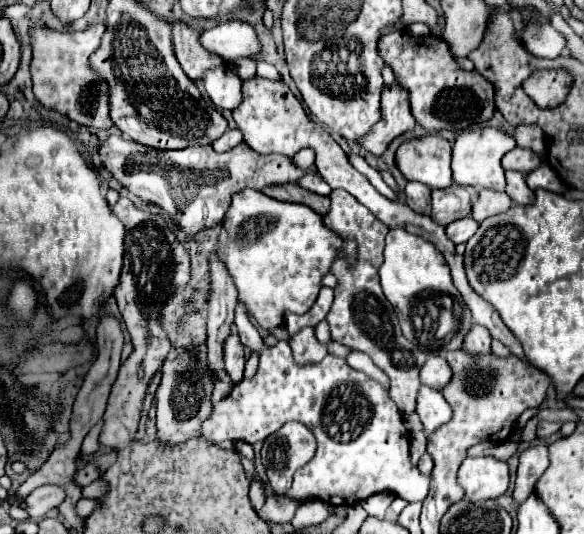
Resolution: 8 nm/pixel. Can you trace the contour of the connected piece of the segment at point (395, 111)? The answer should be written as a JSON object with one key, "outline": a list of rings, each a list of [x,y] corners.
{"outline":[[[394,82],[392,86],[382,88],[382,118],[372,128],[372,132],[362,140],[362,146],[380,156],[386,146],[394,140],[394,136],[400,136],[416,126],[416,120],[410,112],[410,100],[408,92]]]}

